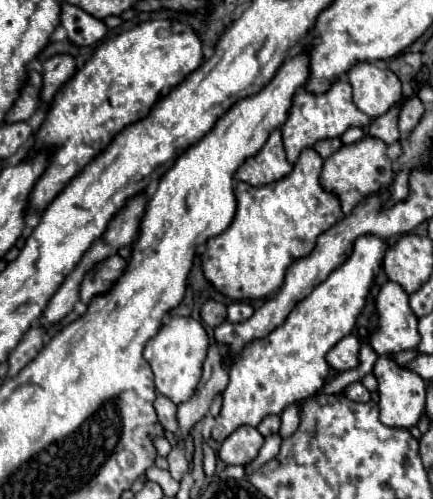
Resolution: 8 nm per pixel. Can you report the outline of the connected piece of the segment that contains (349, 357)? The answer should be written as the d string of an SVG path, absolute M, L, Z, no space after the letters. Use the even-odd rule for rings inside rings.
M347 335L327 353L327 363L335 371L347 371L359 365L357 355L359 355L359 339L353 335Z

